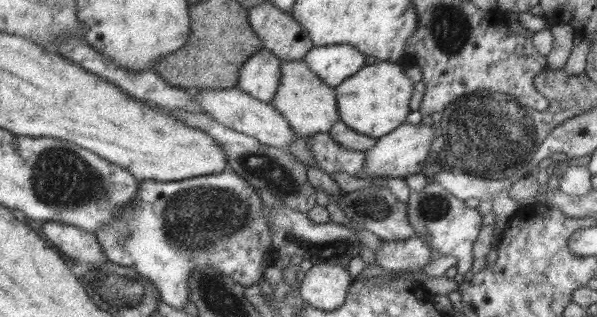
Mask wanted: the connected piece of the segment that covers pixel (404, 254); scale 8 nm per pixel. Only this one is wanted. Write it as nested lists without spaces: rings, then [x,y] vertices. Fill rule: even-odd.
[[[416,235],[394,241],[381,240],[374,254],[378,267],[386,273],[398,270],[408,275],[417,272],[433,258],[427,242]]]

